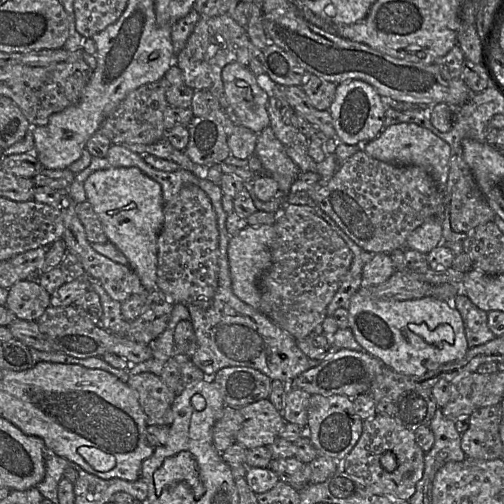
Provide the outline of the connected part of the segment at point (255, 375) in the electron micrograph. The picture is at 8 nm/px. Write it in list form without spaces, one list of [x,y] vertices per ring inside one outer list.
[[[225,367],[211,377],[222,393],[224,402],[233,408],[269,398],[272,380],[249,367]]]

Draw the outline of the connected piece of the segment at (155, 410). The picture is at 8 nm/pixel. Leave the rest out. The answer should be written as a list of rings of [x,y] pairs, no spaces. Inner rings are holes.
[[[141,373],[131,376],[127,384],[137,393],[148,426],[169,426],[172,423],[171,406],[176,395],[170,391],[160,376]]]

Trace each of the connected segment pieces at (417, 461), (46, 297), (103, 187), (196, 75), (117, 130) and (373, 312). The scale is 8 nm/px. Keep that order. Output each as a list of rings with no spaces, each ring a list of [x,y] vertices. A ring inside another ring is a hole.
[[[376,414],[363,421],[361,437],[340,463],[340,469],[357,477],[374,494],[408,501],[423,476],[424,460],[425,452],[417,444],[413,431],[395,417]],[[386,452],[392,452],[398,461],[397,468],[392,472],[386,471],[380,462],[381,456]]]
[[[22,280],[9,289],[6,307],[23,321],[34,321],[51,305],[51,295],[36,281]]]
[[[114,167],[93,172],[84,182],[87,200],[98,215],[108,241],[128,259],[148,292],[157,287],[157,239],[164,221],[161,185],[136,167]]]
[[[228,14],[214,17],[201,17],[190,34],[185,47],[178,54],[175,55],[174,53],[174,64],[180,68],[185,83],[190,88],[194,91],[210,92],[216,97],[221,108],[226,109],[229,107],[229,103],[224,90],[222,70],[229,63],[239,63],[248,67],[253,56],[253,51],[254,47],[250,42],[246,29],[240,26]]]
[[[162,79],[144,84],[131,91],[103,121],[99,131],[115,145],[152,144],[166,137],[164,110],[169,105],[166,99],[167,80]]]
[[[362,286],[352,296],[347,310],[349,329],[363,350],[401,374],[421,376],[440,365],[462,359],[470,348],[459,311],[451,303],[434,297],[401,301],[379,299],[370,293],[368,287]]]

